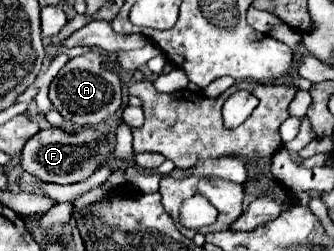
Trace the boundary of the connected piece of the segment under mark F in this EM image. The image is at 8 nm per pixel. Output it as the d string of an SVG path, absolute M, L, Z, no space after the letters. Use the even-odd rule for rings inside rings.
M48 128L34 134L20 154L22 168L42 182L54 184L76 184L90 178L108 158L110 144L106 132L98 128L84 128L80 132L64 132L62 128Z

